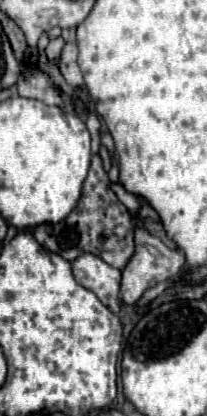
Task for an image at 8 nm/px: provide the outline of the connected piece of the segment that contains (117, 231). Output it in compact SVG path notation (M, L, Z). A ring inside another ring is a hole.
M92 155L92 165L82 187L82 197L74 211L60 223L38 225L34 229L34 237L44 249L62 255L66 261L74 261L82 253L94 253L120 271L126 267L126 263L134 255L134 225L126 207L110 189L110 179L102 167L100 155ZM78 219L82 219L84 223L78 223Z

